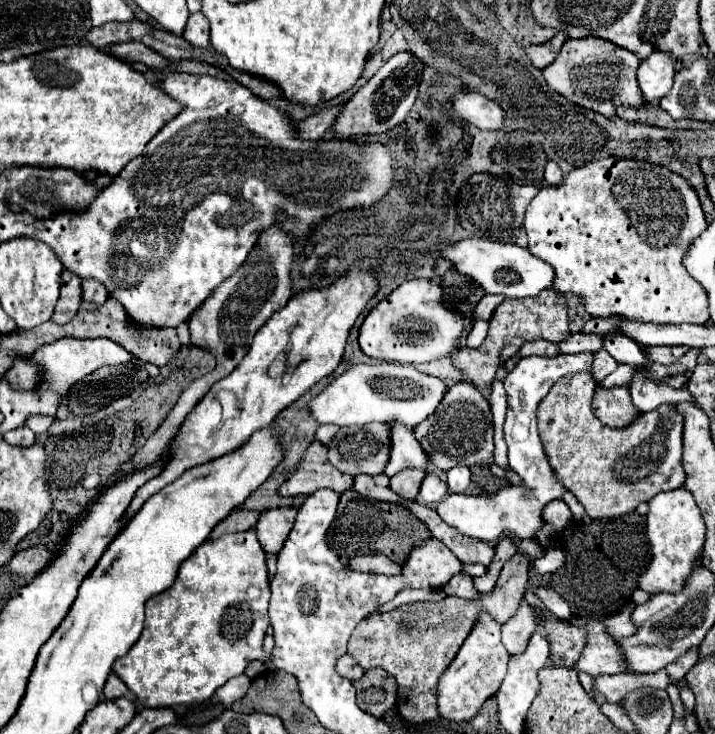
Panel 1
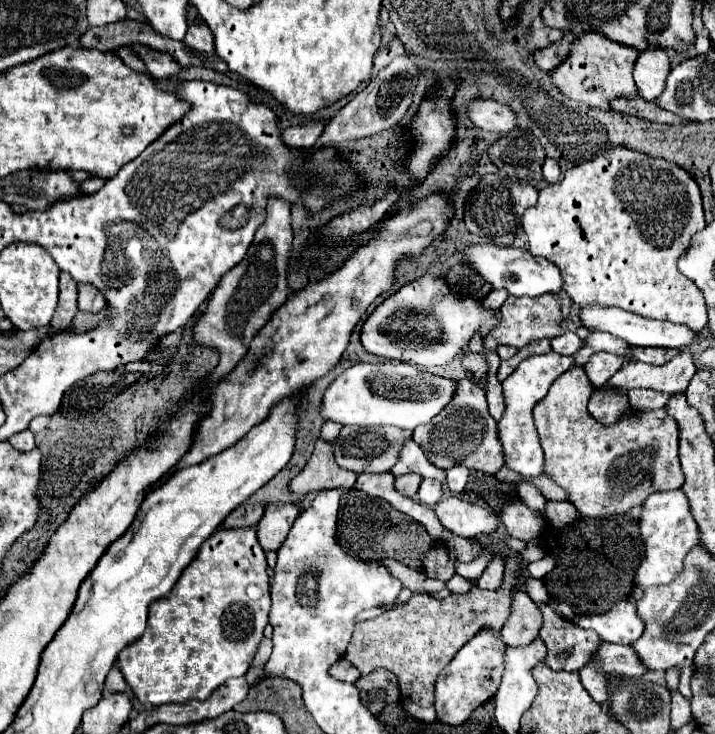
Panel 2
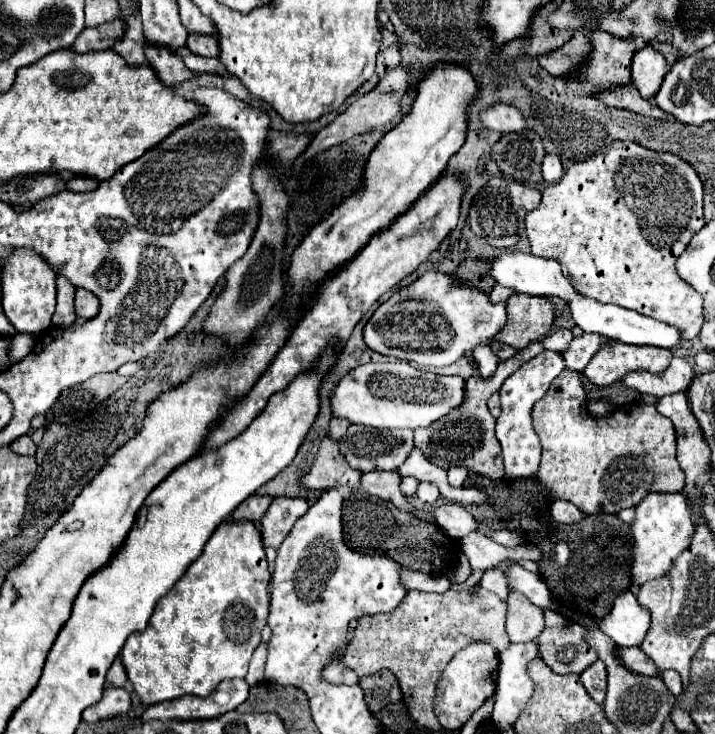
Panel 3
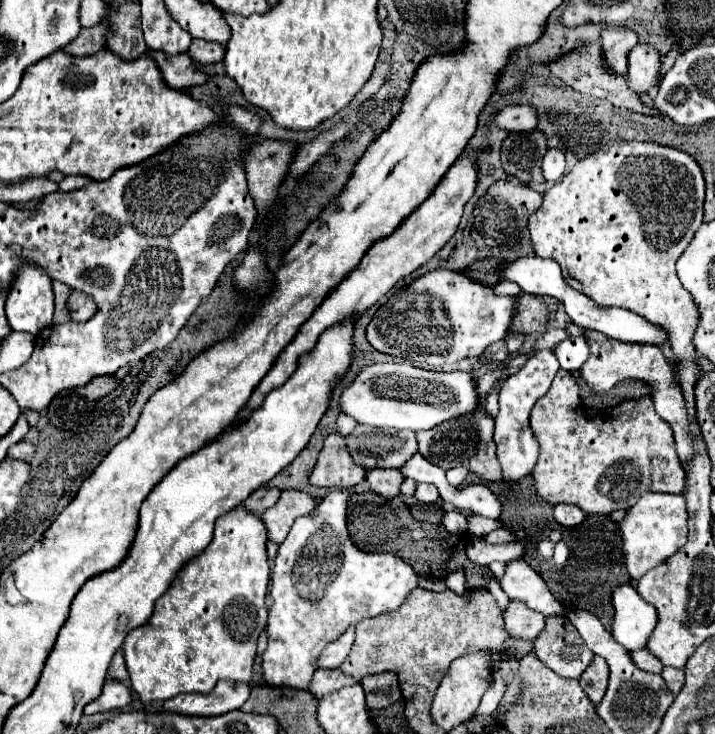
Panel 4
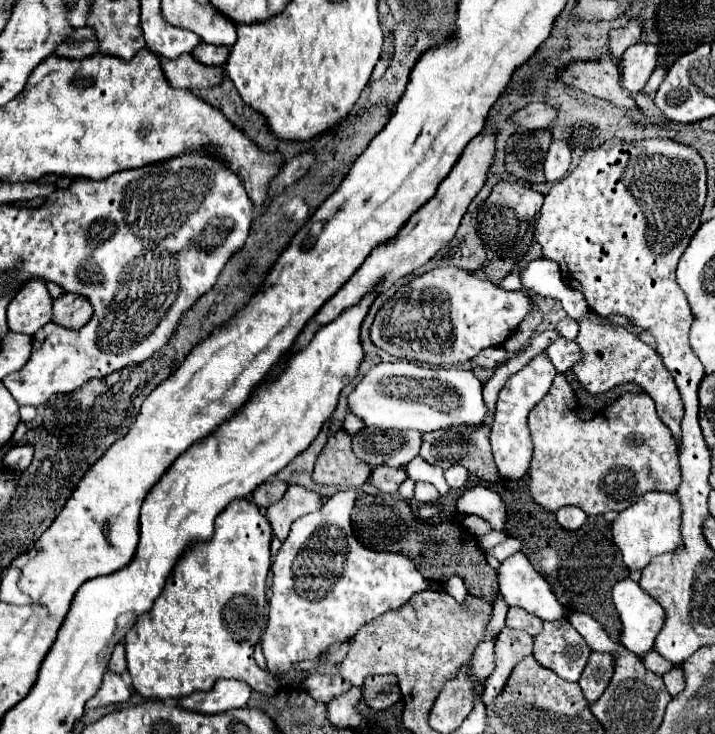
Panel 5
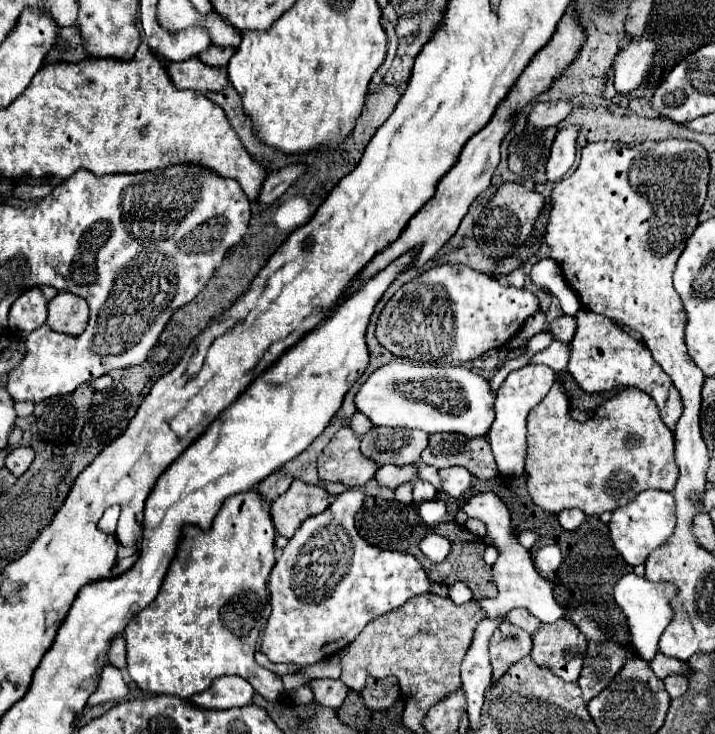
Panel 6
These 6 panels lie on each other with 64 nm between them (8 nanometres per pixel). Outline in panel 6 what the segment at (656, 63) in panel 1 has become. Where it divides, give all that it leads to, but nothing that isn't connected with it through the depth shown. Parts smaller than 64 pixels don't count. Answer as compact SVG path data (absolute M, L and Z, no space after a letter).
M634 40L614 58L614 86L620 94L636 90L652 68L656 46L652 40Z

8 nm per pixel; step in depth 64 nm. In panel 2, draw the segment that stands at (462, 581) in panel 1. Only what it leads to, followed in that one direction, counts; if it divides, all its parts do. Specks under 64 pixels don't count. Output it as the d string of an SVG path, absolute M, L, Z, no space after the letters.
M454 574L454 576L446 582L446 588L448 588L452 594L468 594L468 592L474 588L474 584L472 584L472 580Z

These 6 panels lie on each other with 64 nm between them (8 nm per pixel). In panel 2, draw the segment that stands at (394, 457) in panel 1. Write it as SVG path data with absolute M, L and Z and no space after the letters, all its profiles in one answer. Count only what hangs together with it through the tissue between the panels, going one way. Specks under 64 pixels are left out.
M412 438L404 440L404 448L400 450L400 460L392 466L390 472L394 476L406 474L406 472L416 472L422 478L436 478L442 484L446 482L446 472L440 470L440 468L436 468L434 464L430 464L430 460L422 452L422 448Z

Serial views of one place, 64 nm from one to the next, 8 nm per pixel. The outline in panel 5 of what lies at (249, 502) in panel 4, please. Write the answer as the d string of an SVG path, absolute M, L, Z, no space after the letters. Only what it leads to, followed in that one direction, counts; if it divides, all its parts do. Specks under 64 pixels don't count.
M264 482L264 484L260 484L254 492L252 492L252 496L248 498L252 504L256 504L256 506L260 506L260 508L268 508L268 506L272 506L274 502L278 502L282 496L284 496L284 492L286 492L286 484L284 482Z

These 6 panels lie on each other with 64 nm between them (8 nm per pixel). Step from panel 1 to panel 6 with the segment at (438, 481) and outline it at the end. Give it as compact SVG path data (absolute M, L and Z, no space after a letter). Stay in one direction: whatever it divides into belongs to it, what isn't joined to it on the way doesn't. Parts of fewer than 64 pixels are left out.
M416 480L416 482L414 482L414 502L416 502L416 504L434 500L436 494L438 494L438 492L436 492L436 488L434 488L430 482L424 482L424 480Z

